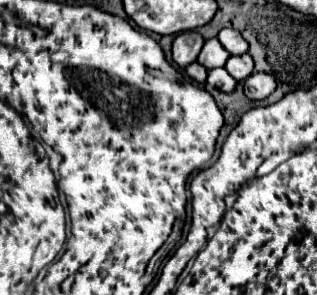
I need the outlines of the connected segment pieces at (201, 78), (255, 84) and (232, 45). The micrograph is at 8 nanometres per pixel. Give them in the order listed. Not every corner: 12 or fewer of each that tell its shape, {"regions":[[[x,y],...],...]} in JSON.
{"regions":[[[198,62],[186,68],[186,74],[196,82],[206,82],[208,70]],[[252,74],[244,80],[250,100],[264,100],[276,88],[268,74]],[[234,28],[220,30],[218,40],[230,54],[240,56],[248,42]]]}

